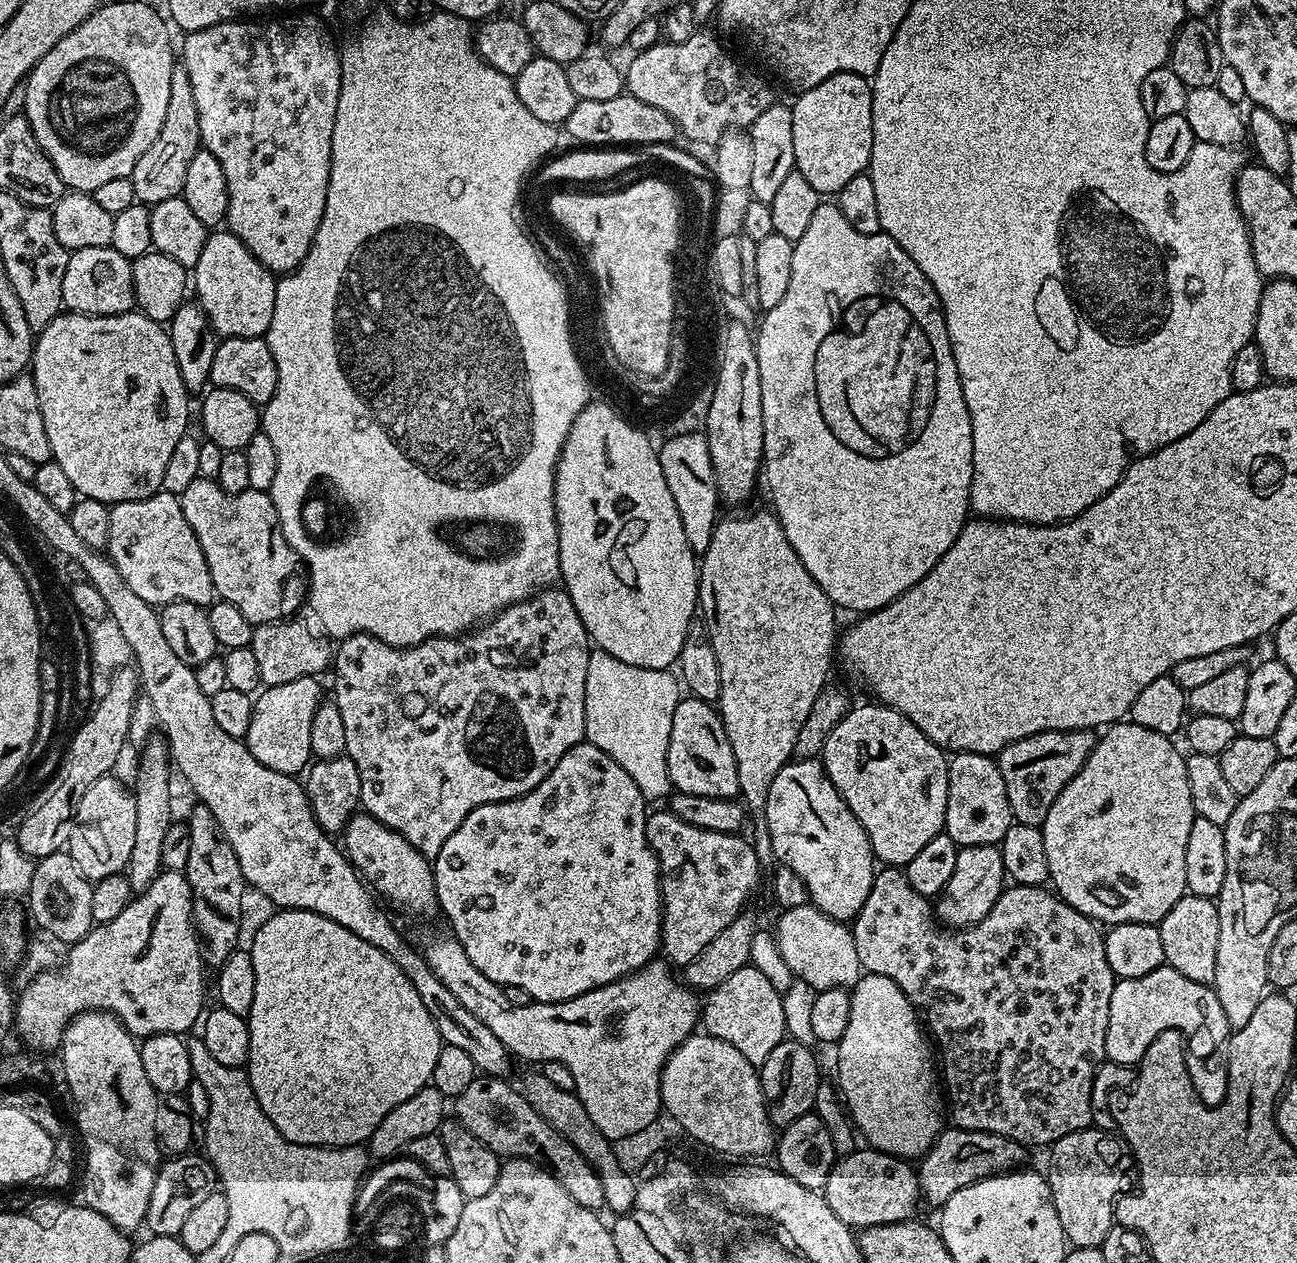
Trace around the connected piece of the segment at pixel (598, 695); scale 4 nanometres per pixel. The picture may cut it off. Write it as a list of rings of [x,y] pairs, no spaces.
[[[599,650],[590,651],[590,662],[586,666],[586,726],[584,734],[587,743],[598,746],[642,790],[645,801],[660,800],[673,791],[670,770],[668,769],[668,751],[670,750],[670,726],[674,726],[674,710],[682,699],[682,684],[675,671],[667,668],[643,668],[630,666]]]

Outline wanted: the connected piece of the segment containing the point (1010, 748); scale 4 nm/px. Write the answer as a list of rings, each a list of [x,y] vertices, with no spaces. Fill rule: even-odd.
[[[1083,728],[1073,732],[1039,732],[1033,736],[1015,740],[1013,744],[1007,744],[998,753],[998,763],[1002,782],[1006,782],[1006,798],[1010,802],[1013,821],[1017,824],[1040,828],[1046,814],[1050,814],[1050,806],[1054,806],[1054,798],[1058,798],[1058,794],[1062,794],[1062,790],[1072,781],[1074,774],[1078,774],[1078,770],[1082,770],[1082,766],[1088,755],[1092,753],[1097,739],[1095,731]]]

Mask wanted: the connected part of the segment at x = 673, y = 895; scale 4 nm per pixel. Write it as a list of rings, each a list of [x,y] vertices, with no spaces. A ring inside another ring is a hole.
[[[670,810],[653,811],[646,822],[646,838],[660,863],[660,895],[662,915],[660,918],[660,943],[662,952],[673,965],[689,964],[717,934],[722,934],[739,912],[745,911],[748,895],[760,884],[760,860],[756,852],[743,840],[743,835],[731,832],[702,830],[682,822]]]

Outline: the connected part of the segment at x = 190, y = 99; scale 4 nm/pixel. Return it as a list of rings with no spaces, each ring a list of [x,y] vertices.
[[[176,66],[170,74],[170,103],[166,105],[166,119],[162,121],[162,130],[158,130],[158,138],[154,138],[150,150],[146,150],[146,154],[142,154],[138,162],[134,162],[130,179],[137,201],[151,206],[166,202],[166,198],[181,195],[186,182],[186,170],[201,146],[194,86],[190,86],[190,74],[186,74],[184,67]]]

